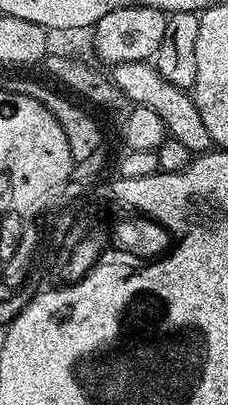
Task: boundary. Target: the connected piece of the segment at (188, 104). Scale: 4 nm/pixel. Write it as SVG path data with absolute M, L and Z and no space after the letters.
M140 60L115 64L112 68L112 78L131 105L147 104L149 108L156 110L156 114L164 118L167 133L173 139L184 142L184 146L188 146L191 154L211 151L212 141L208 129L204 127L204 122L200 118L200 110L196 110L193 95L185 88L172 86L172 82L168 82L168 78L160 75L153 63Z

